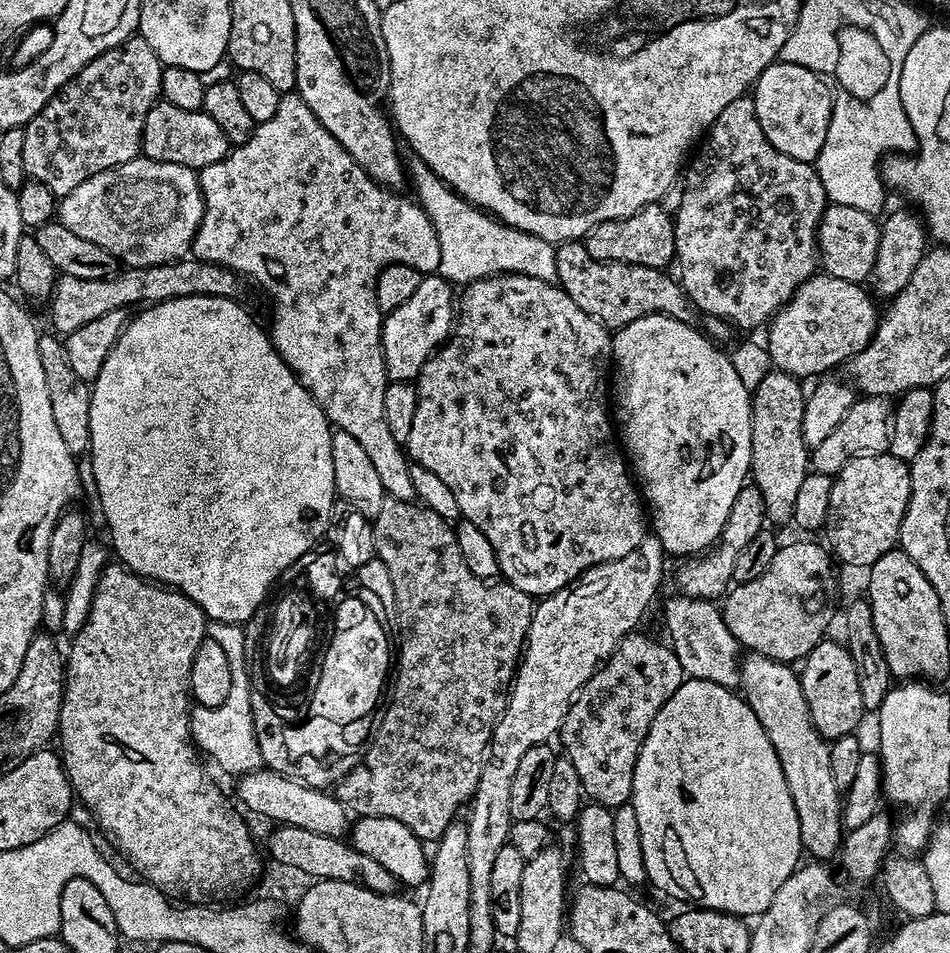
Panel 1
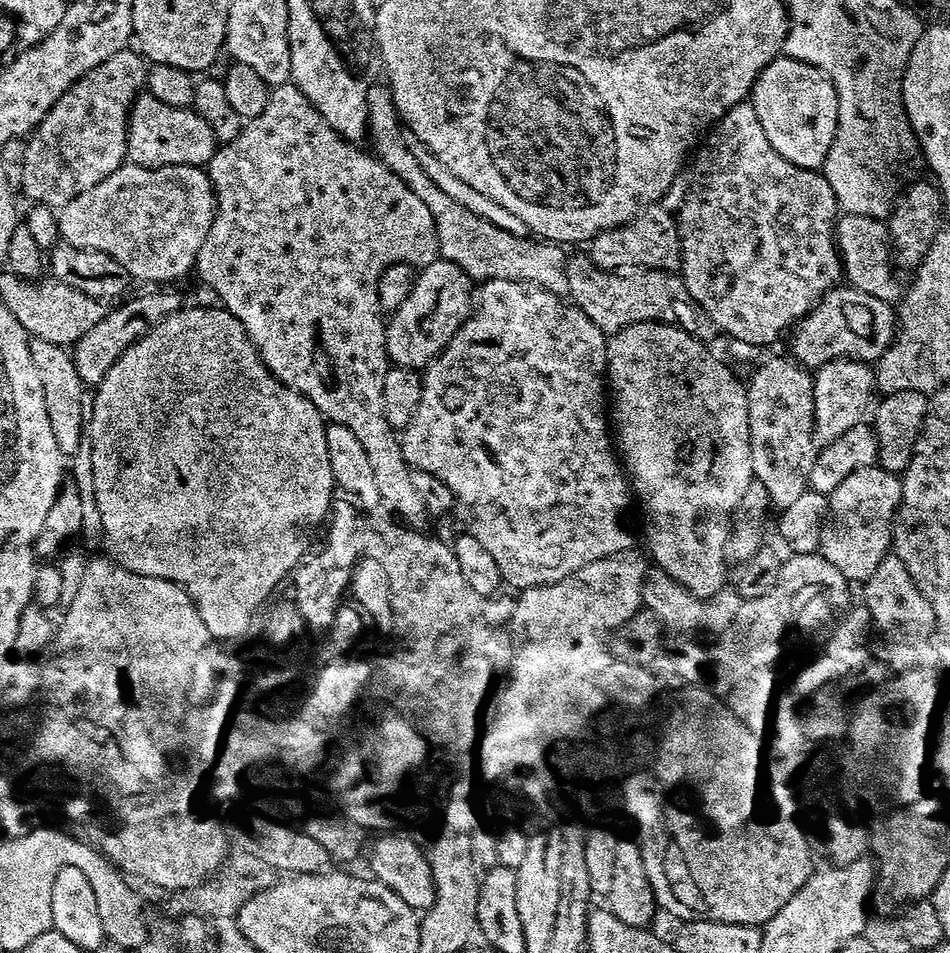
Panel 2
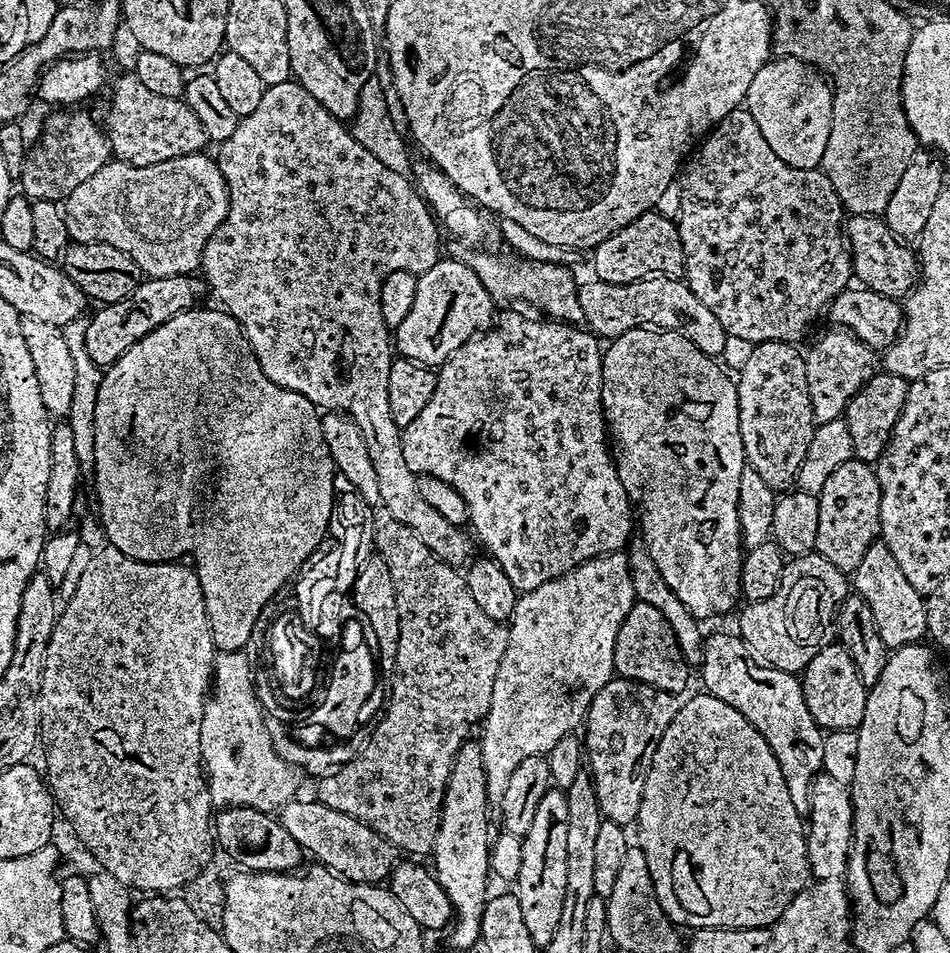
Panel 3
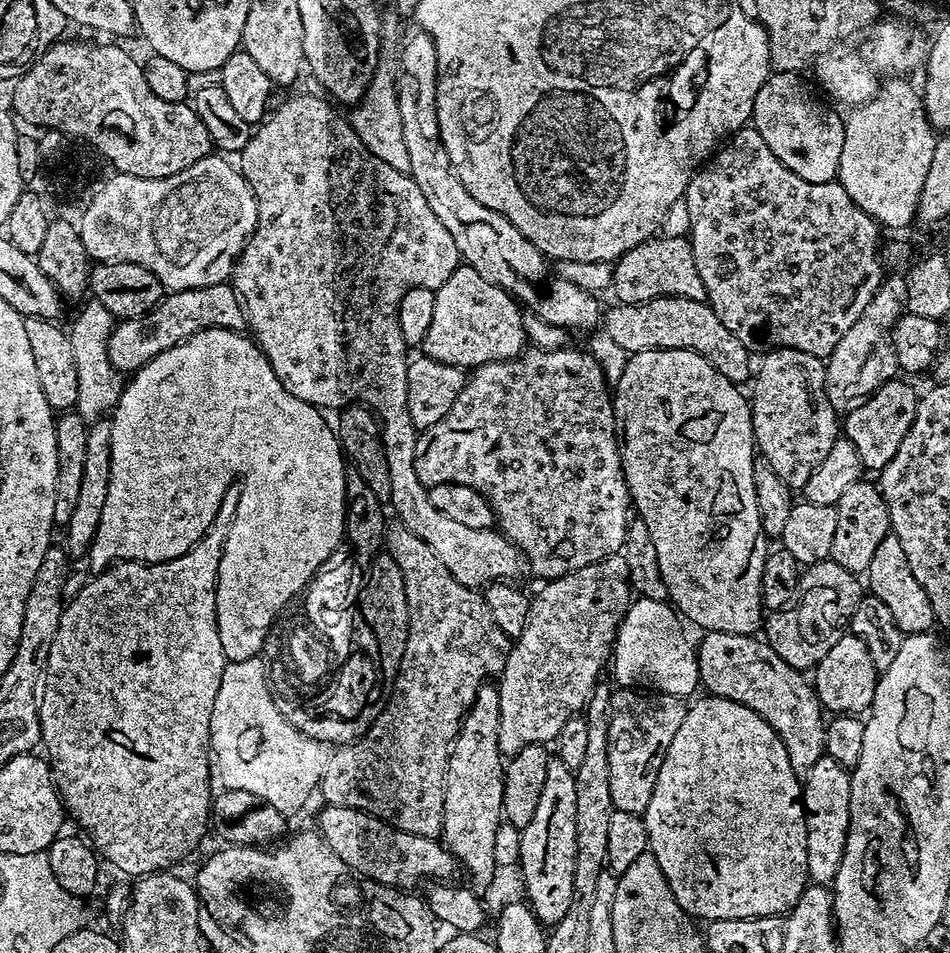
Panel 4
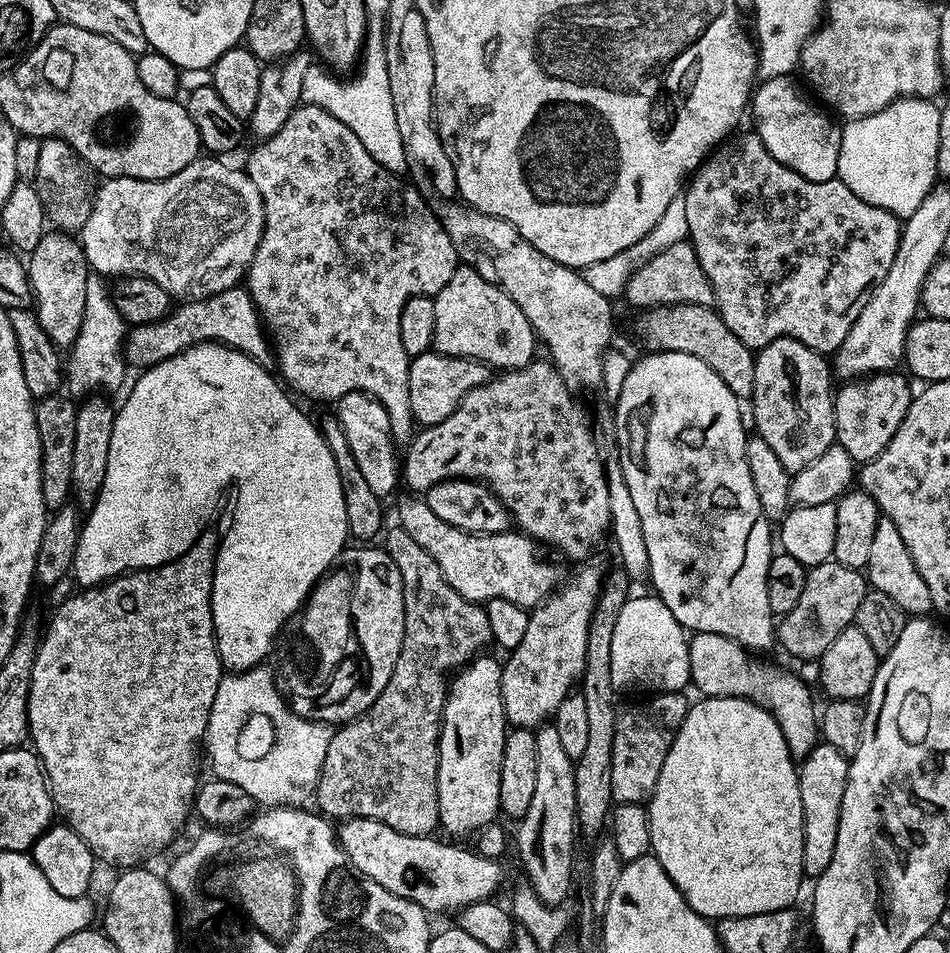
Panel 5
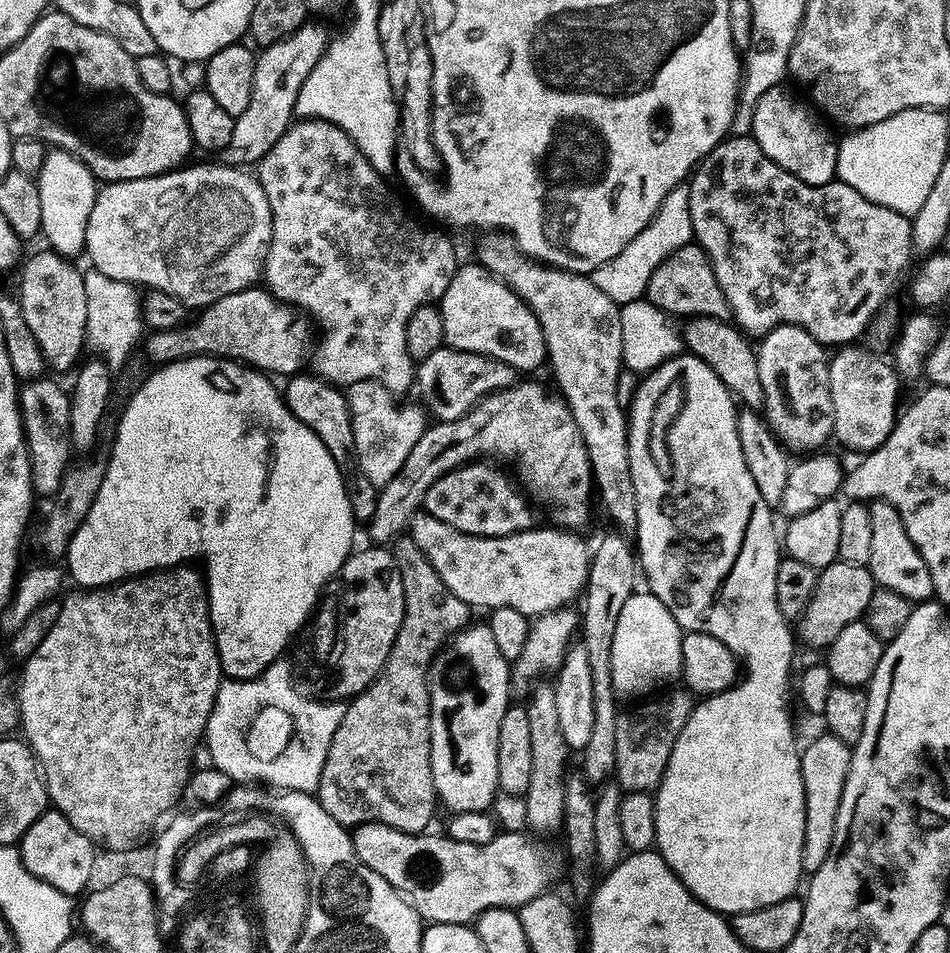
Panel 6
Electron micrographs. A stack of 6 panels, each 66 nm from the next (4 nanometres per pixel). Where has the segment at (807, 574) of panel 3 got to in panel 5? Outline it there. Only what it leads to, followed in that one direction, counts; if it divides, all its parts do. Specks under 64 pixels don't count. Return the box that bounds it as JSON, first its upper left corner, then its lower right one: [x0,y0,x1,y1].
[774,559,866,661]

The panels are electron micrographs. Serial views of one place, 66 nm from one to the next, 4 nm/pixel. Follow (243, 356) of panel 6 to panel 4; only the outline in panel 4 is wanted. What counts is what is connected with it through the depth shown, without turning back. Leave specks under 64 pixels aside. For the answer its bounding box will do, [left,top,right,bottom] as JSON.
[108,283,245,374]

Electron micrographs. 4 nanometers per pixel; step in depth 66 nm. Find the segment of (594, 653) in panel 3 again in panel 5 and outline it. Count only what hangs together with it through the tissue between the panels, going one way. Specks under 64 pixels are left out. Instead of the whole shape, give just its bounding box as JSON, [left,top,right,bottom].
[502,568,602,729]

